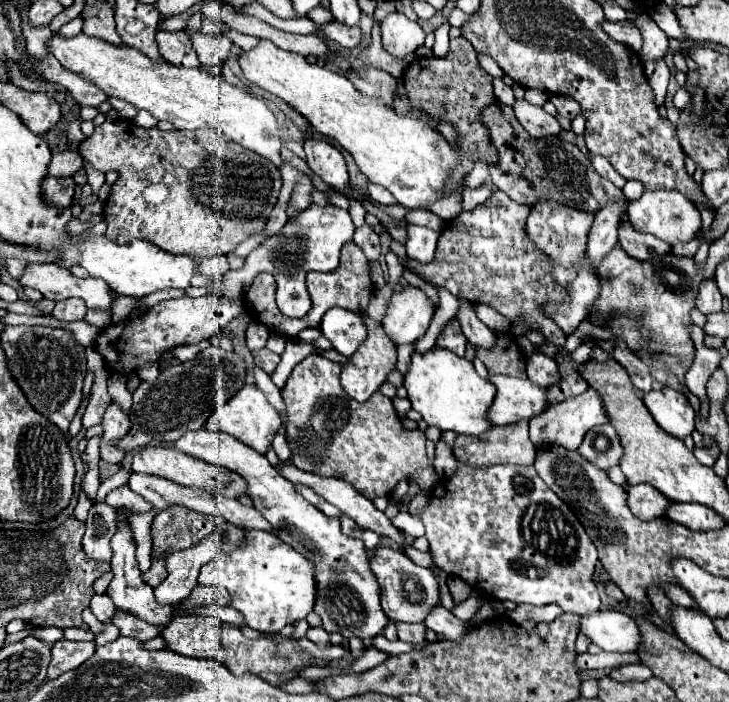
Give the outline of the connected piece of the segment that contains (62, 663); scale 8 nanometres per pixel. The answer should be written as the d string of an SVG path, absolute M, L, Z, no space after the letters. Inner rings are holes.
M60 640L52 646L52 660L48 668L48 680L56 680L60 674L76 670L96 650L94 642L68 642Z

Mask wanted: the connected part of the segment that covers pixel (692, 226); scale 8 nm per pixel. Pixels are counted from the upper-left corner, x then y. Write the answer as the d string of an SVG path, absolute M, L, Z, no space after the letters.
M644 190L644 194L628 204L628 220L630 224L644 234L652 234L668 244L690 242L700 232L700 212L684 194L678 190Z

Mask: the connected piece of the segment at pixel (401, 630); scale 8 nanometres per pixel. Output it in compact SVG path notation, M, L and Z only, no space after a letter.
M396 624L398 630L398 640L402 642L412 642L412 644L420 644L426 640L426 626L420 624Z

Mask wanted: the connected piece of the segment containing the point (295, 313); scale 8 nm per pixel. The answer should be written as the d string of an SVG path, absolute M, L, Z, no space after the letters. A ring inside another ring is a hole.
M312 204L308 210L304 210L298 218L290 220L284 230L280 230L280 234L272 236L266 244L258 246L256 250L250 252L250 256L246 258L244 268L240 270L230 270L224 276L212 280L210 284L202 286L202 288L194 288L190 286L188 290L184 290L188 296L196 298L196 296L204 296L204 294L212 294L214 290L220 290L226 298L232 300L242 300L250 280L260 274L260 272L270 272L276 278L278 290L276 290L276 304L280 308L282 314L288 314L288 318L302 318L308 314L310 310L310 294L306 290L306 274L310 270L320 270L320 272L330 272L332 268L338 266L340 260L340 248L352 240L354 236L354 224L352 218L346 210L336 208L336 206L316 206Z

